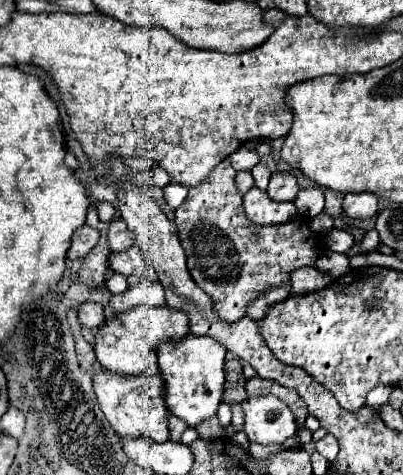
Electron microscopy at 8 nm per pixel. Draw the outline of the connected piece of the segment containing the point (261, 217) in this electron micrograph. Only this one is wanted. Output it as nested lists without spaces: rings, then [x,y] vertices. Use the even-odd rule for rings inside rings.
[[[255,185],[243,195],[243,205],[247,217],[257,225],[277,225],[297,217],[297,207],[293,203],[277,203]]]

